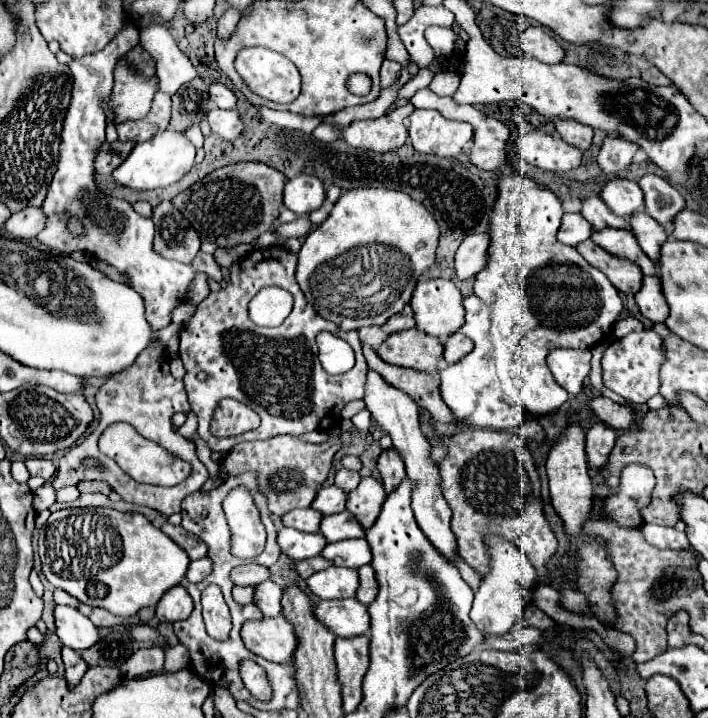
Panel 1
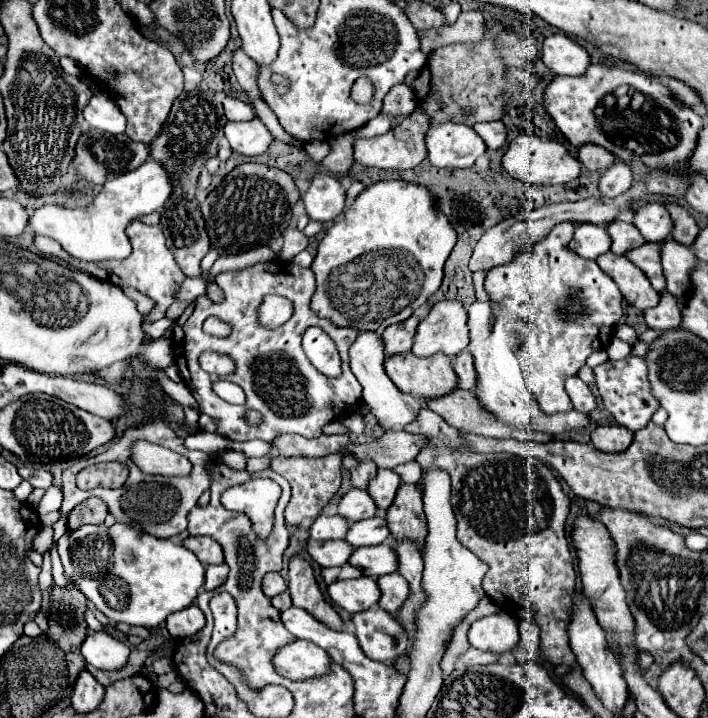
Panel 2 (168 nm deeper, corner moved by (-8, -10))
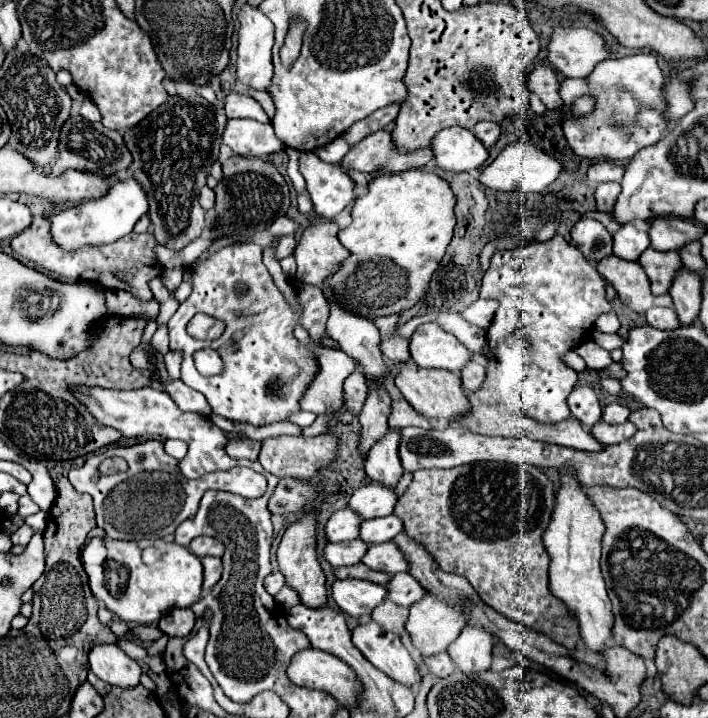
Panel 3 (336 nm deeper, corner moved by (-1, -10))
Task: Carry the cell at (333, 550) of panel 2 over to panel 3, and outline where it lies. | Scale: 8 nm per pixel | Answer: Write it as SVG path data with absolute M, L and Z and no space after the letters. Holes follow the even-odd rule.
M359 538L357 540L349 540L349 542L339 542L339 544L329 542L327 548L325 548L325 560L333 568L353 566L353 564L361 562L361 556L365 556L367 548L369 548L369 544L365 544Z

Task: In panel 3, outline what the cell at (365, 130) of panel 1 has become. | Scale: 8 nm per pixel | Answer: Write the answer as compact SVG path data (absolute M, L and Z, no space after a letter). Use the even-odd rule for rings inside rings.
M379 130L367 138L363 138L359 144L355 144L341 160L341 166L345 170L357 170L357 172L375 172L379 168L385 168L387 172L405 172L411 168L421 168L433 158L431 148L415 150L409 154L399 154L393 148L393 138L387 130Z

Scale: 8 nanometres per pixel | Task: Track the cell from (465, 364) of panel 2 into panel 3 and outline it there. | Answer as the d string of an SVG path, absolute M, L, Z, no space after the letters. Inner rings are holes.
M475 358L471 360L463 370L461 370L461 380L463 380L463 388L465 390L479 390L483 380L485 380L485 362Z

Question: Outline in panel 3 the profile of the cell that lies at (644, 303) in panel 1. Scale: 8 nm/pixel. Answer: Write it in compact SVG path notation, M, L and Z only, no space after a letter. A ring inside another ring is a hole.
M651 308L647 310L645 316L647 316L647 324L657 330L673 330L681 326L673 308Z

